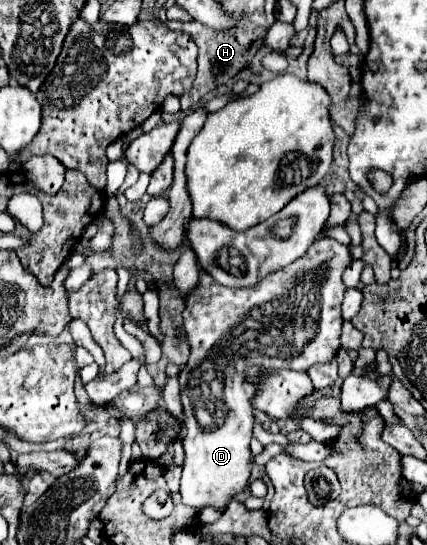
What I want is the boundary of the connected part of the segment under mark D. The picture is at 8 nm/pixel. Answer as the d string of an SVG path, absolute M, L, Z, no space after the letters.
M319 238L303 258L279 272L269 274L253 288L227 288L217 284L207 272L201 272L199 286L189 294L183 312L187 340L191 346L189 362L179 372L187 428L187 436L183 440L185 464L181 476L183 504L193 508L215 508L223 512L229 502L247 488L253 464L249 442L253 436L251 396L255 396L255 384L245 384L243 372L253 364L263 368L289 368L305 372L313 364L327 362L335 356L339 350L339 334L343 324L341 302L345 286L341 282L341 274L349 264L351 256L347 246L333 238Z

